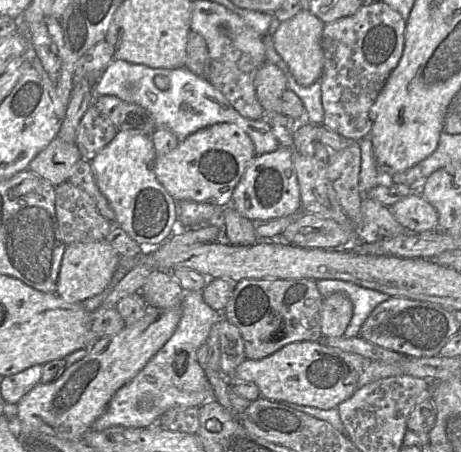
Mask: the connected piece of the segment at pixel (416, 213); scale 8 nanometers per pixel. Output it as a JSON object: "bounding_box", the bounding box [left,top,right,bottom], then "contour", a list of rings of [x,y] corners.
{"bounding_box":[389,193,438,232],"contour":[[[412,193],[389,206],[395,220],[411,232],[436,231],[438,214],[419,193]]]}

